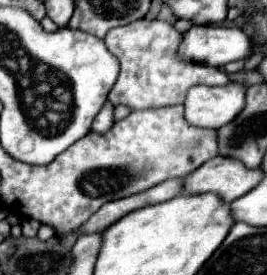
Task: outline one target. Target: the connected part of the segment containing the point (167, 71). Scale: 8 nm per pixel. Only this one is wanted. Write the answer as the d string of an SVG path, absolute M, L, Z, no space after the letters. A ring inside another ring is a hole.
M136 20L128 26L120 26L110 30L104 38L108 50L120 62L120 76L112 86L108 100L118 106L126 104L132 110L144 110L154 106L172 106L182 104L184 94L190 86L206 84L206 86L226 86L230 84L228 74L220 72L218 68L202 66L202 64L184 64L176 58L180 32L172 30L170 22L162 20Z

